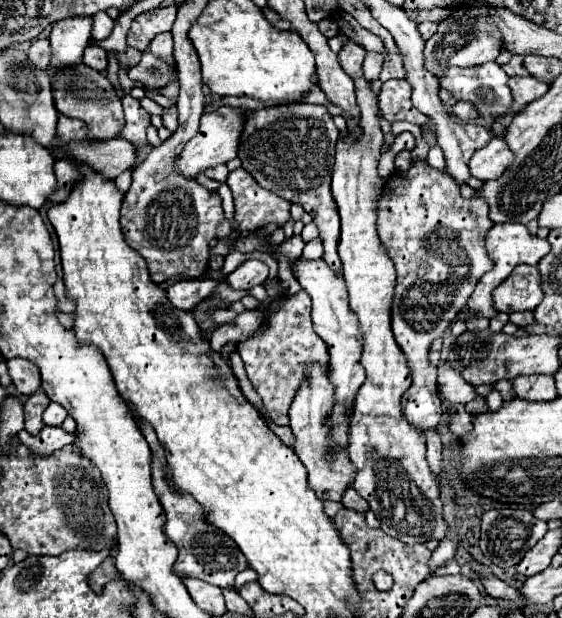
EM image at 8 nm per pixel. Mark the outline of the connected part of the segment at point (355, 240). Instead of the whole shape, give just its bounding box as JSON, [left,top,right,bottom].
[332,42,446,544]

